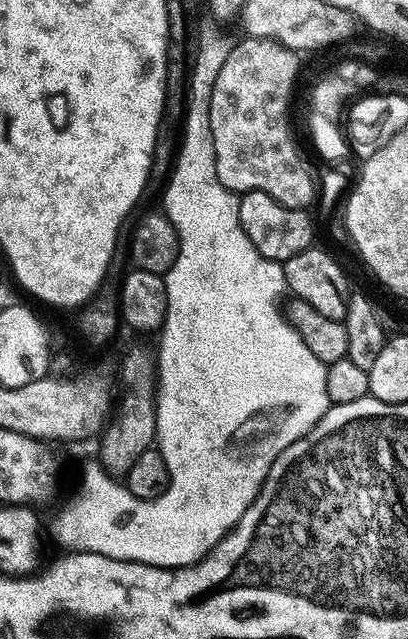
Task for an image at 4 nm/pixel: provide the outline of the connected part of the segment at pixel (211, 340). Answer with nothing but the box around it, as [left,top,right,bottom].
[138,23,332,567]

